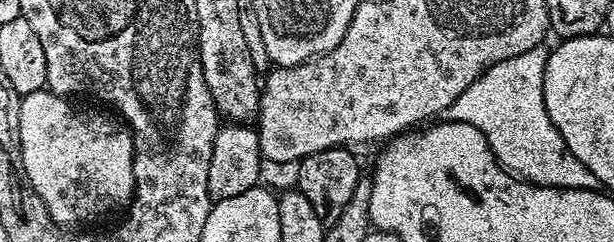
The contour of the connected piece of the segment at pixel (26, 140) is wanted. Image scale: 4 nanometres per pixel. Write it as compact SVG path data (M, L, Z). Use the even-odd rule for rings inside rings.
M39 90L25 93L20 106L20 146L24 170L36 194L40 194L44 206L48 206L48 214L52 214L54 221L63 226L98 220L135 199L133 132L109 111L89 112L74 104L77 103L73 99L57 96L49 90Z

